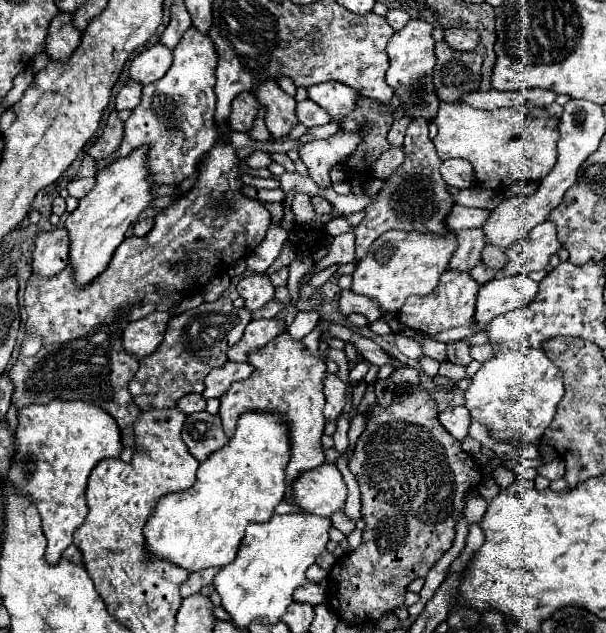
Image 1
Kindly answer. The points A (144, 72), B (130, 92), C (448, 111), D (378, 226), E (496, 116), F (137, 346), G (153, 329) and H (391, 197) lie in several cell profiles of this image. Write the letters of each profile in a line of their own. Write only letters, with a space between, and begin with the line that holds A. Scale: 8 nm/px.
A
B
C E
D H
F G

